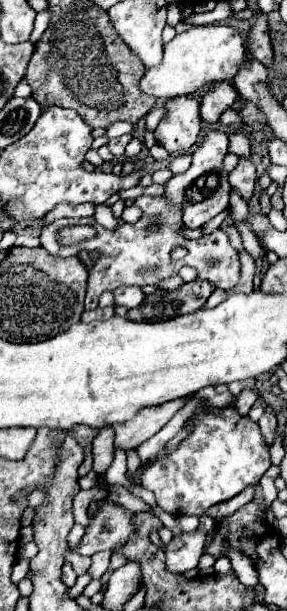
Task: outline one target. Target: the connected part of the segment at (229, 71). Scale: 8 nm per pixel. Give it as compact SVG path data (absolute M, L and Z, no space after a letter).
M191 25L163 45L161 65L149 67L141 77L141 91L157 99L193 95L211 81L231 81L247 55L245 39L229 25Z

